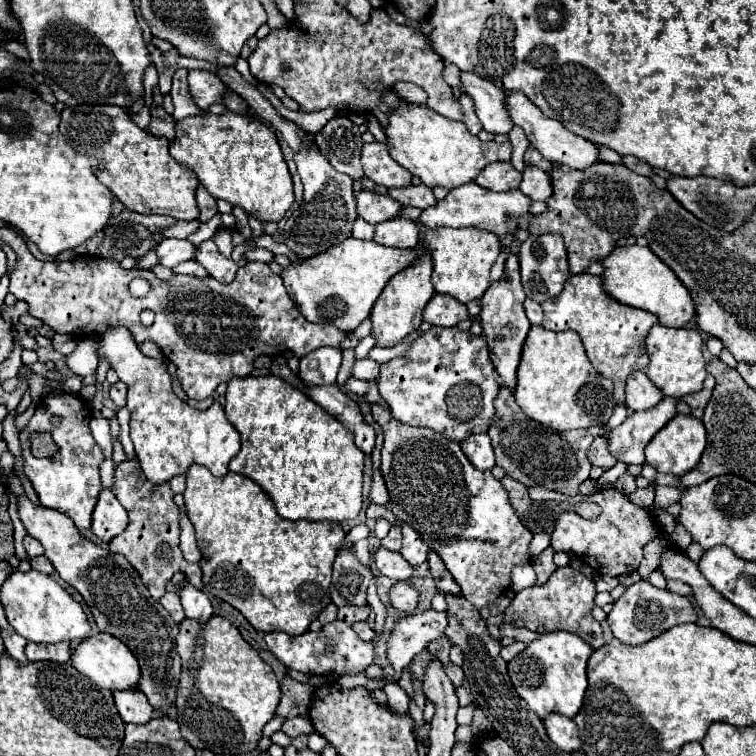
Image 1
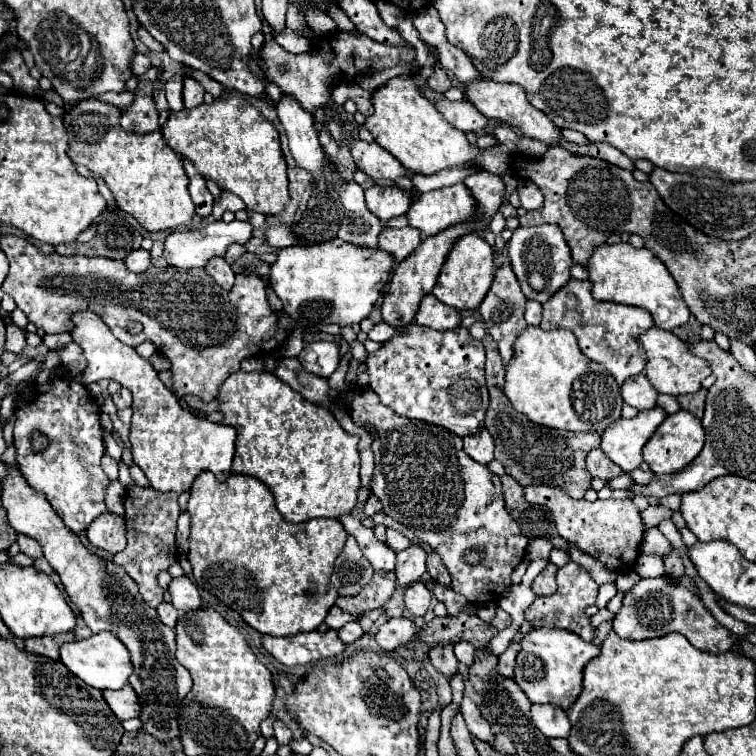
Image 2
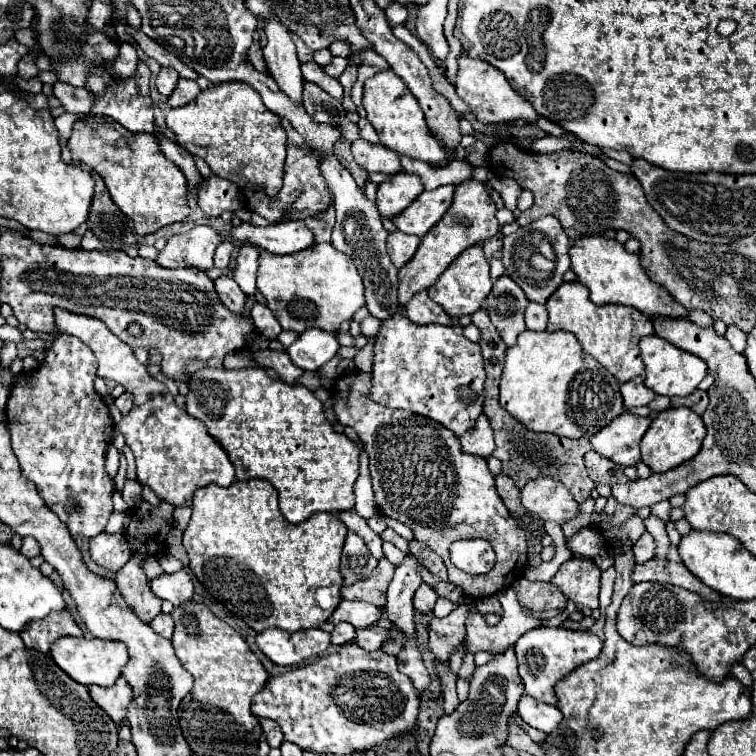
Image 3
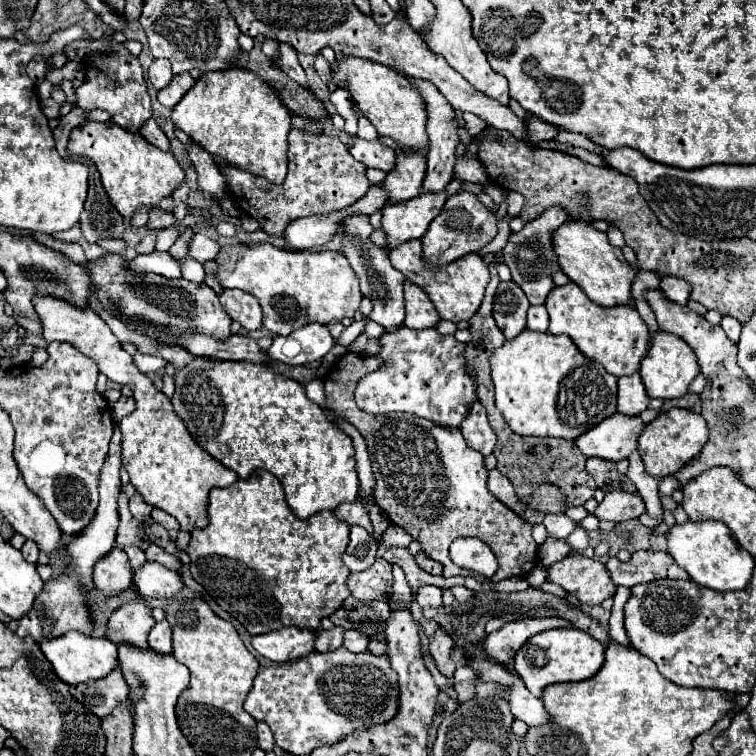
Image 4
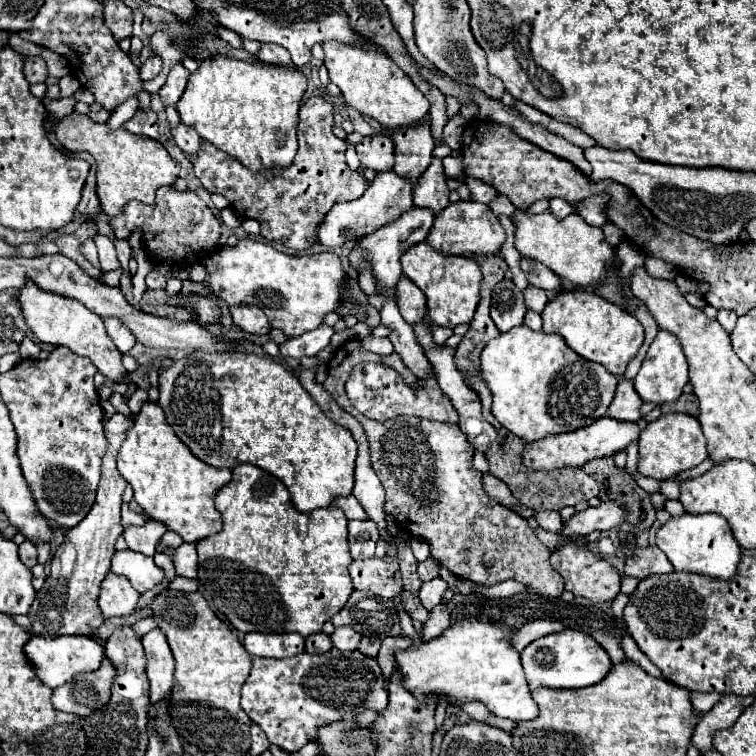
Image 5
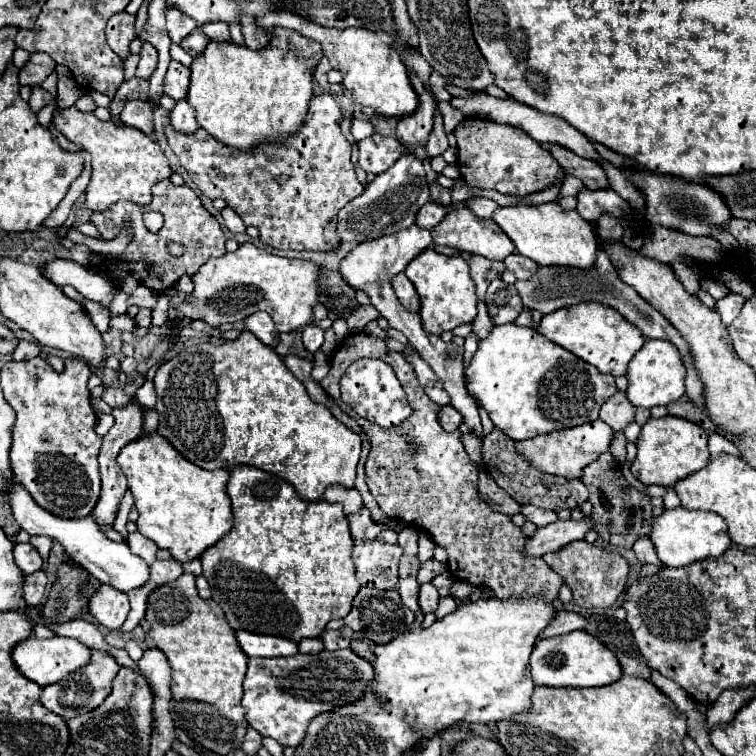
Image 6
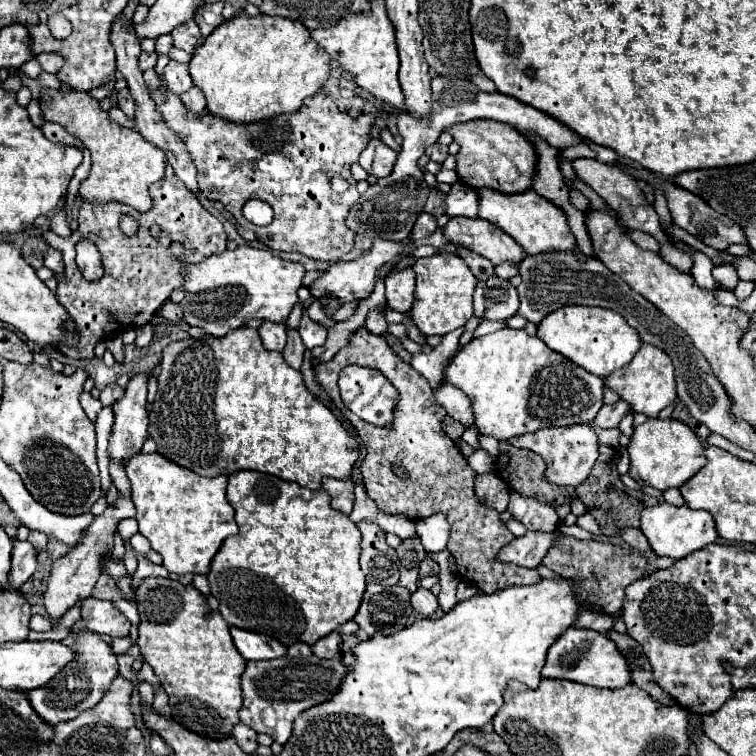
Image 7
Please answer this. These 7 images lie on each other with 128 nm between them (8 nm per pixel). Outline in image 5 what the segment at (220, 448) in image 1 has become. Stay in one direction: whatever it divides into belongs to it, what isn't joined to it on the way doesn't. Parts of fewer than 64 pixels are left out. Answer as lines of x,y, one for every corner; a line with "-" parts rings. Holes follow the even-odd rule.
26,282
18,292
16,298
22,308
22,316
28,324
28,328
34,332
34,336
40,342
52,344
52,346
66,346
74,354
90,358
90,362
96,366
100,374
104,374
110,380
122,380
126,378
126,370
122,366
122,354
106,334
104,322
94,312
88,312
84,304
78,300
68,300
68,296
56,296
54,292
44,292
34,282
-
144,402
140,414
134,416
134,426
128,430
118,452
118,470
134,488
134,500
142,512
180,534
184,542
194,544
220,532
222,518
214,506
214,496
232,480
232,472
200,462
172,432
158,404

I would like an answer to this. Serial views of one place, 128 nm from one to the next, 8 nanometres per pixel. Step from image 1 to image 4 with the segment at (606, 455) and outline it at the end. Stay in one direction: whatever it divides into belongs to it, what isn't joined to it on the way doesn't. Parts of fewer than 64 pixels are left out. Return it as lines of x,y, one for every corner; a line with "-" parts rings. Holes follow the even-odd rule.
588,458
586,472
596,480
598,488
604,492
612,492
612,490
636,492
636,486
630,482
630,478
626,474
624,476
618,474
614,462
608,462
602,458

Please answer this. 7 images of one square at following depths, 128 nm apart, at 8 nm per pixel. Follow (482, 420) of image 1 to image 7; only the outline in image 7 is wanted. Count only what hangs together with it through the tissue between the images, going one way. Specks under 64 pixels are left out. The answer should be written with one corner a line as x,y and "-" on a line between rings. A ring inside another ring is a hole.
346,366
340,372
338,384
342,402
358,418
376,426
392,422
398,392
380,372
362,366
-
450,416
444,418
444,432
452,438
452,440
458,440
462,434
464,434
464,426
456,420
452,420

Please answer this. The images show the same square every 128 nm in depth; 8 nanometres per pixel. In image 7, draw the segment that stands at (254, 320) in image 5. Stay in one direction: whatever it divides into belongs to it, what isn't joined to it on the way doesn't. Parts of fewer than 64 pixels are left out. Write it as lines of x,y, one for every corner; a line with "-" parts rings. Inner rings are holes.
264,322
260,326
260,338
266,350
278,350
282,352
286,346
286,324
276,324
276,322

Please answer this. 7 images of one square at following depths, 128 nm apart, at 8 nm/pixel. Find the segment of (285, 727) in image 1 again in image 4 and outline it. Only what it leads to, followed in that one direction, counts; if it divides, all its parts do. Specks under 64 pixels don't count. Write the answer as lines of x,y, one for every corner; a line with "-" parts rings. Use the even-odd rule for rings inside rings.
258,722
258,748
262,748
264,752
274,748
274,736
272,736
268,724
264,724
264,722

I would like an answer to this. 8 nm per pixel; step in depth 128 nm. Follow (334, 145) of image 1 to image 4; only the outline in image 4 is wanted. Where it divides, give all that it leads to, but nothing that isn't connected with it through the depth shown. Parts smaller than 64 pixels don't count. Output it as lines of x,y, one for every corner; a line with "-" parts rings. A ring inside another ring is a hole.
280,44
278,54
272,58
272,62
274,62
276,66
282,66
280,70
286,72
286,74
288,74
292,80
296,80
300,86
306,86
306,74
304,74
304,70
302,70
302,66
300,66
300,62
298,62
298,54
296,54
296,50
294,50
292,46

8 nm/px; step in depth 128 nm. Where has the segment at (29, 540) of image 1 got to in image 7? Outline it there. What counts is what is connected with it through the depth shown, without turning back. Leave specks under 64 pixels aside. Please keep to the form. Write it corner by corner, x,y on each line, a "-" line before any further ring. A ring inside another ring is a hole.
14,542
14,550
12,550
12,562
10,562
10,584
12,588
20,588
26,580
30,580
30,576
36,570
36,552
32,548
30,542

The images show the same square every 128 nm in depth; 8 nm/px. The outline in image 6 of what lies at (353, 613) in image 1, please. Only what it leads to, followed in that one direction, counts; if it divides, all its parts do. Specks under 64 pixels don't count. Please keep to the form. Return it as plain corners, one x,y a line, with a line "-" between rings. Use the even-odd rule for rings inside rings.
380,540
356,542
352,558
360,584
378,590
394,590
398,586
400,556
402,548
398,544
390,546

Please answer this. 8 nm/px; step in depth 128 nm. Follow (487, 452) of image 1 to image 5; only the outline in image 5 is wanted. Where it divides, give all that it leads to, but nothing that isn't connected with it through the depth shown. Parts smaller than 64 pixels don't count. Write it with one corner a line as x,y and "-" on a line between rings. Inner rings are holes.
416,322
416,324
412,324
412,330
416,332
416,340
418,340
418,344
422,346
422,350
424,350
424,354
426,354
428,362
432,364
432,368
434,368
434,372
436,372
436,382
440,384
440,390
450,398
450,402
454,404
454,408
456,408
456,412
458,412
458,416
460,416
460,424
458,424
460,430
466,434
468,442
474,444
476,450
486,452
486,448
496,440
496,430
492,428
492,424
488,424
488,422
484,420
484,416
482,416
482,412
480,412
482,406
480,406
478,394
476,394
472,388
468,388
468,386
464,384
464,378
462,378
462,374
460,374
458,368
456,368
456,360
454,360
456,348
446,346
446,344
436,344
436,342
432,340
432,328
430,328
428,322

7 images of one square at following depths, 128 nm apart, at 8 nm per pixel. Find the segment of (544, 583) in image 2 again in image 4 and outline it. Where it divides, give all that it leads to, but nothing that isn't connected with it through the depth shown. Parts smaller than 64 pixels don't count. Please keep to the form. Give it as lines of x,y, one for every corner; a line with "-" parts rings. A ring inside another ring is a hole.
528,588
524,592
512,592
512,594
502,594
502,592
480,592
480,594
474,594
474,600
466,602
466,604
460,604
460,602
454,602
450,608
446,606
440,606
440,608
424,608
422,614
426,618
434,618
440,626
444,626
448,630
448,634
452,636
454,644
460,646
464,642
476,642
480,636
484,636
484,630
482,626
490,620
490,618
502,618
504,622
514,622
514,620
522,620
522,618
544,618
544,616
554,616
554,618
566,618
574,628
578,630
584,630
588,634
592,634
600,644
608,646
612,640
608,636
608,630
598,622
594,620
590,614
584,612
586,608
580,606
580,608
574,608
572,604
568,604
564,598
558,598
558,596
552,596
552,594
546,594
538,588

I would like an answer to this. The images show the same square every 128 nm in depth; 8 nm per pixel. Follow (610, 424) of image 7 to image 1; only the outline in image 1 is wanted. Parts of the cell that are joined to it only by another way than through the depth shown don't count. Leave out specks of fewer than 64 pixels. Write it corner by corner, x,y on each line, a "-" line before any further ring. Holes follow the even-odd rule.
632,372
626,380
626,406
630,410
648,410
662,400
662,392
644,372

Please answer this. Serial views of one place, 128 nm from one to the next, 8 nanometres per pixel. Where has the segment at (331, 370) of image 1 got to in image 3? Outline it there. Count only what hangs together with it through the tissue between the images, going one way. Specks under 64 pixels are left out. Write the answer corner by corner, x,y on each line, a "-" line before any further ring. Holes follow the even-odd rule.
308,328
308,332
302,332
288,348
290,360
302,368
302,370
318,370
322,364
332,360
338,352
338,340
336,334
324,332
318,328

